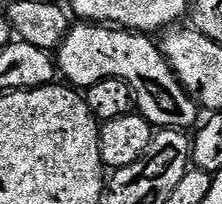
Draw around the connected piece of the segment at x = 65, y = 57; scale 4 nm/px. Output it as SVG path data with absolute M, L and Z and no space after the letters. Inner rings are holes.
M81 21L69 29L58 46L58 70L79 89L94 86L104 78L123 79L132 88L138 114L147 118L150 125L159 129L192 130L200 122L200 106L178 80L160 46L152 41L150 36L136 31Z

